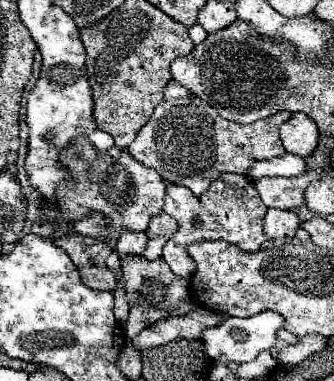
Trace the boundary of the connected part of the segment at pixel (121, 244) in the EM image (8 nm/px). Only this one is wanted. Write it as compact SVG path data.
M124 230L118 238L118 246L116 252L120 256L128 256L128 254L142 254L146 248L146 232L132 232L132 230Z

